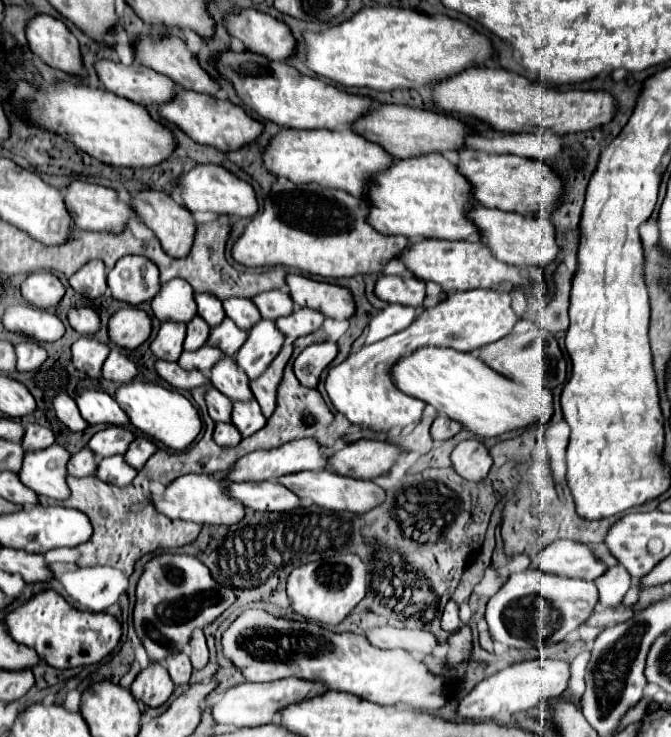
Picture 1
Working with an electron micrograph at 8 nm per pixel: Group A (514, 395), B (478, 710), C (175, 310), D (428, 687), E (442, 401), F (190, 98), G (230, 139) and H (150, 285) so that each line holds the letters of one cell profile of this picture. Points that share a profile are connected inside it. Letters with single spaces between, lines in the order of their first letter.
A E
B
C
D
F G
H

